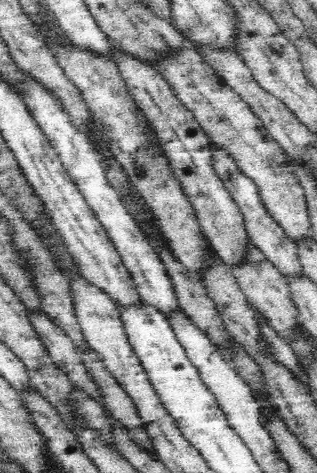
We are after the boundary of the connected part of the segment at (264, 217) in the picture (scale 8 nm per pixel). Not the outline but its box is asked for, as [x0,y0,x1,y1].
[206,132,301,275]

